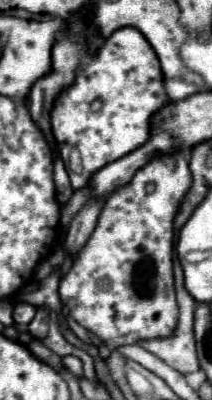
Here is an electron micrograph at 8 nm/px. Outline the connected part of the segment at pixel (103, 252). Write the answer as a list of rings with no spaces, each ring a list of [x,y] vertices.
[[[181,151],[157,157],[145,167],[141,167],[131,179],[131,183],[117,189],[105,199],[93,235],[81,249],[71,271],[61,279],[59,295],[61,301],[69,307],[69,315],[77,319],[81,327],[95,333],[111,349],[117,349],[121,345],[133,345],[145,339],[171,337],[171,333],[175,331],[179,309],[173,285],[173,219],[189,187],[191,171]]]

